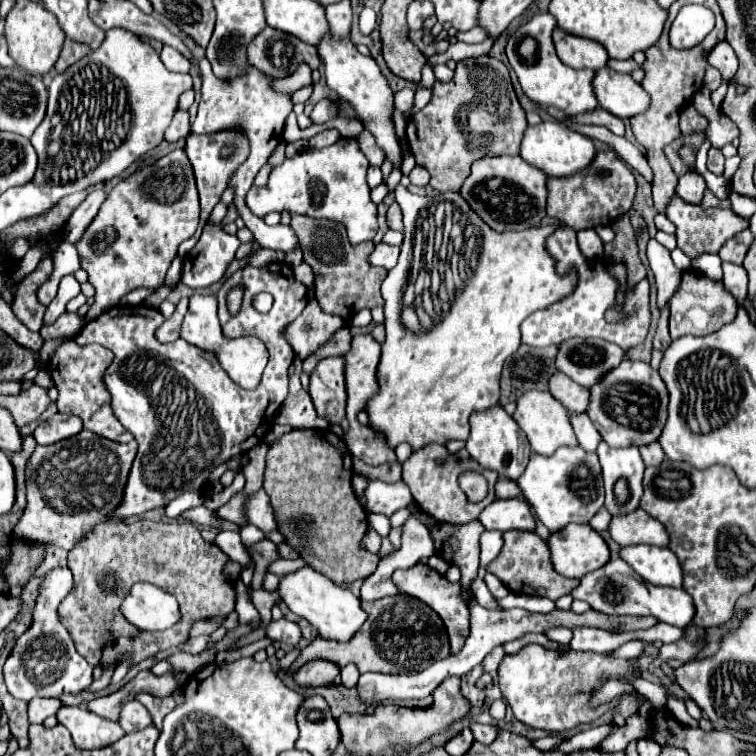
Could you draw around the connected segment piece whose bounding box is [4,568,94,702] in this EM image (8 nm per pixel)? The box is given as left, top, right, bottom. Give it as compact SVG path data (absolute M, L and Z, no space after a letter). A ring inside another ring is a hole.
M54 568L42 578L32 612L32 626L18 638L12 654L4 664L5 684L14 698L28 702L36 696L80 692L92 684L92 666L76 652L76 648L72 646L72 638L68 638L68 632L56 618L58 604L68 596L68 590L72 590L72 572L68 568ZM23 654L24 665L21 658Z

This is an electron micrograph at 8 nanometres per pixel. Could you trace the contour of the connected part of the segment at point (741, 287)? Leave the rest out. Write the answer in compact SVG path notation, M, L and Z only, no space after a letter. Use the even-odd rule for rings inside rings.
M724 262L722 270L724 270L724 288L730 290L738 302L742 302L748 294L748 276L744 274L744 268L738 264Z

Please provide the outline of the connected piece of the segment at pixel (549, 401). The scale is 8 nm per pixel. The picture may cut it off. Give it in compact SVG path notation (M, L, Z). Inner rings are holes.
M528 390L516 400L516 412L512 418L518 422L518 426L526 432L528 442L532 446L532 452L536 454L552 454L558 446L576 446L576 436L574 430L568 422L568 410L550 394L542 390Z

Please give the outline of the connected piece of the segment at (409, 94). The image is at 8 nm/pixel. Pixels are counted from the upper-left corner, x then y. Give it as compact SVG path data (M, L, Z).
M404 88L396 92L396 108L400 112L410 112L414 108L414 90L412 88Z

